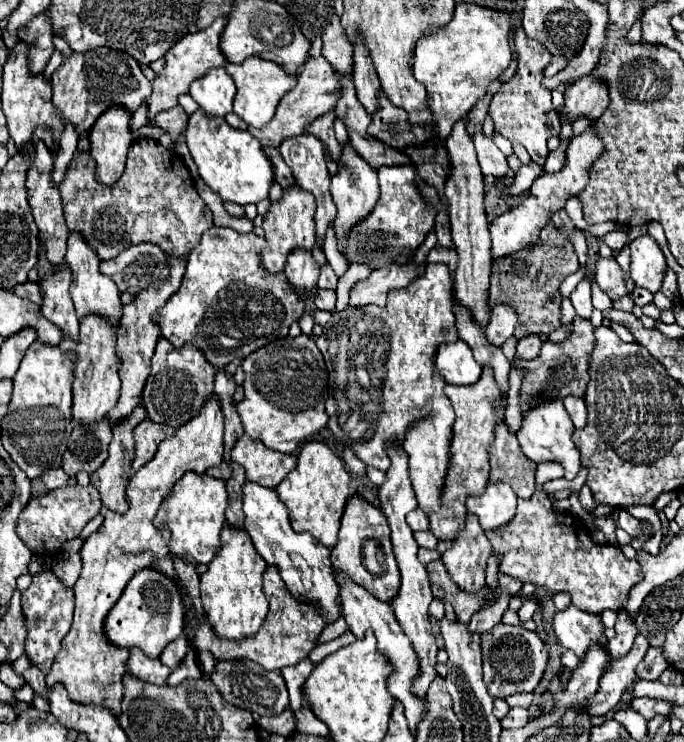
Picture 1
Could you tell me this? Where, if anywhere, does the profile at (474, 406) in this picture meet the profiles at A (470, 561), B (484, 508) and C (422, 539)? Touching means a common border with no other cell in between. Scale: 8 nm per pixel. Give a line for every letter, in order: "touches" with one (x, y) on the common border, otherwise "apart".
A: touches (463, 527)
B: touches (473, 496)
C: touches (434, 534)

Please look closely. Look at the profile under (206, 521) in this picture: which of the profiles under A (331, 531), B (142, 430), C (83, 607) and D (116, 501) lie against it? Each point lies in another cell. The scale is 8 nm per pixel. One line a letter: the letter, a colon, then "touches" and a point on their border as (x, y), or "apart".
A: apart
B: apart
C: touches (165, 500)
D: apart

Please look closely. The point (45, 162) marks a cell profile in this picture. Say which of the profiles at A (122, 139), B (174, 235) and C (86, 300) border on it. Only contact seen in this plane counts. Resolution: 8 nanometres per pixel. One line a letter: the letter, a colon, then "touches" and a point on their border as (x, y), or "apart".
A: apart
B: touches (62, 208)
C: touches (67, 246)

